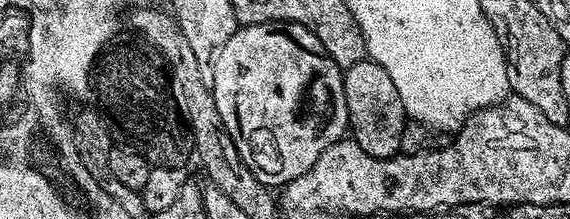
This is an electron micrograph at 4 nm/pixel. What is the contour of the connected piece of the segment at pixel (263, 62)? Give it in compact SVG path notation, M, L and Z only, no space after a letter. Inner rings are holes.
M267 21L237 28L210 66L210 84L218 115L222 115L238 155L257 179L269 187L283 187L310 171L322 151L341 140L348 129L343 72L330 59L326 47L322 47L322 39L293 21Z

